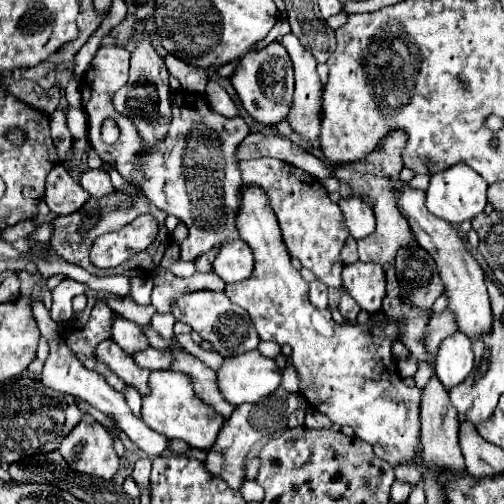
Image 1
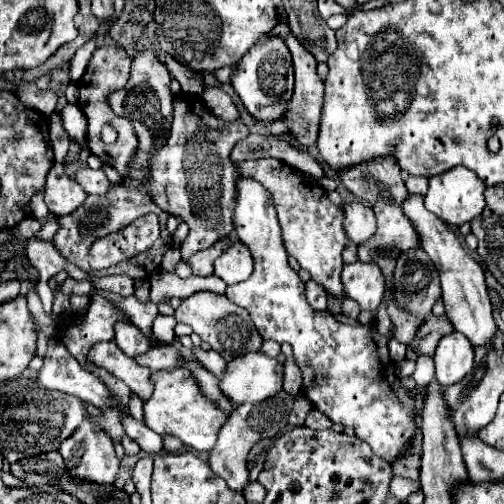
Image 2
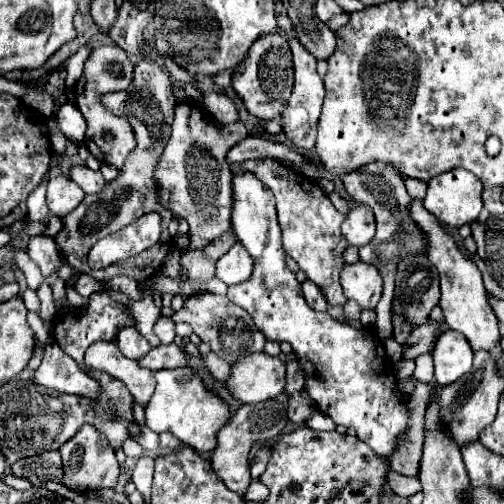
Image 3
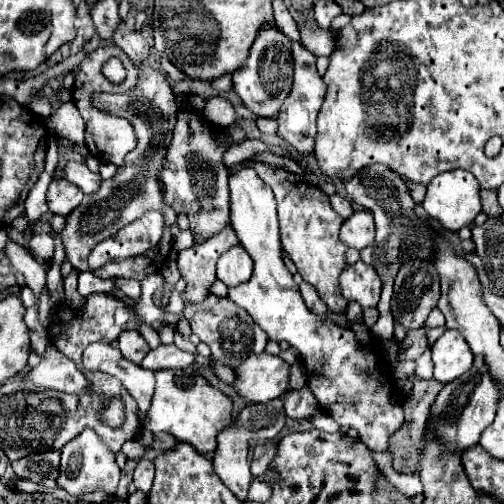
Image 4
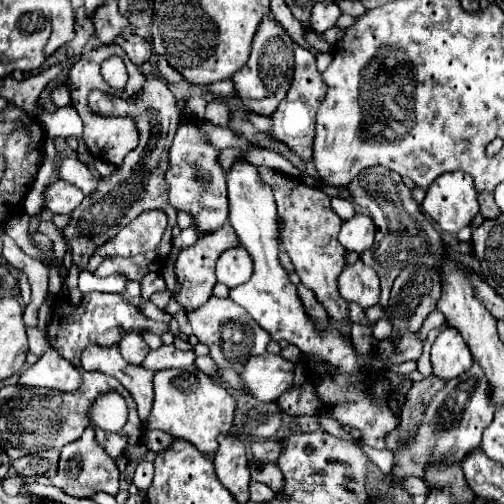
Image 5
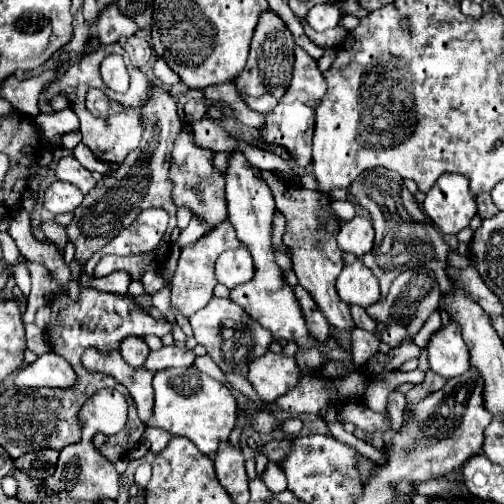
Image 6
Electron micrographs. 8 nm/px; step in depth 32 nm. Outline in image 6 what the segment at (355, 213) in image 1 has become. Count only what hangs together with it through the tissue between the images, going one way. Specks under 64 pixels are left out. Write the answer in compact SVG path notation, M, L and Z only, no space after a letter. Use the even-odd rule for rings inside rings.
M354 216L352 220L340 224L338 246L344 252L352 252L358 258L362 258L366 252L372 250L372 244L374 244L374 226L370 218Z

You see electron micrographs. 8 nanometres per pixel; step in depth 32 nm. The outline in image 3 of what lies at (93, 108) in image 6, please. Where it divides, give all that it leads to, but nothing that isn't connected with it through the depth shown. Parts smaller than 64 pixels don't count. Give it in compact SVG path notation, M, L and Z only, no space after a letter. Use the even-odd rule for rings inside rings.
M144 54L134 66L134 76L132 76L128 90L122 90L122 92L116 92L116 94L104 94L102 102L114 114L128 118L128 122L132 124L132 128L136 132L138 146L128 156L126 168L118 174L116 180L108 182L106 188L100 194L86 196L86 200L82 200L82 204L74 212L70 212L68 216L62 218L62 230L56 234L54 240L56 240L58 250L66 258L66 262L80 272L90 272L88 252L98 240L102 240L102 238L114 234L116 230L128 226L130 222L134 222L136 218L140 218L146 212L158 212L160 216L164 216L162 244L170 246L170 242L172 242L172 236L168 234L168 222L174 218L174 214L168 208L158 204L156 190L152 188L154 166L158 162L158 156L162 154L160 150L170 140L170 128L172 128L172 120L174 120L176 98L172 94L170 76L162 66L158 66L150 58L150 54Z

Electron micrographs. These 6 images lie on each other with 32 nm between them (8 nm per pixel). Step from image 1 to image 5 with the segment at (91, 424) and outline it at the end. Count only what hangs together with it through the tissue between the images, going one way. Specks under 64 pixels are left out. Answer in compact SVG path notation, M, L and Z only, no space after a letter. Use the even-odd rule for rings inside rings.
M86 430L80 436L80 440L74 440L72 444L66 444L62 448L58 474L56 474L56 478L52 478L52 484L62 488L70 496L76 496L76 498L90 498L96 492L106 492L110 496L116 496L118 476L120 476L120 472L118 472L116 462L108 456L108 452L104 452L104 446L98 444L94 432Z

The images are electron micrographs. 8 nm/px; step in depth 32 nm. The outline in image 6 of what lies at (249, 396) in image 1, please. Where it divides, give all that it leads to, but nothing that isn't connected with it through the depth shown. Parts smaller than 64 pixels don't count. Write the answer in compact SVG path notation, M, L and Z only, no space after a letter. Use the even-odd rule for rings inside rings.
M266 352L248 364L246 380L252 384L258 398L270 404L298 384L298 364L284 354Z

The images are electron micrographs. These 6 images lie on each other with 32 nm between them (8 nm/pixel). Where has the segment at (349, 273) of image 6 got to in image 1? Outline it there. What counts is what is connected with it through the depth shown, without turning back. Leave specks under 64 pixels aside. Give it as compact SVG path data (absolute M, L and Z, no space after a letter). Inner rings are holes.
M360 260L346 264L342 270L342 282L362 310L374 314L382 308L382 298L386 296L386 276L380 264L366 264Z

